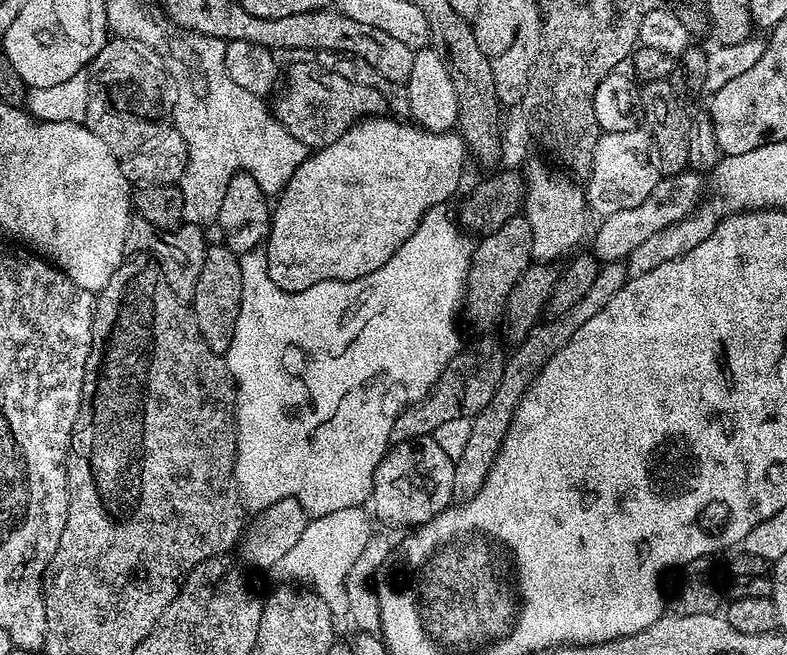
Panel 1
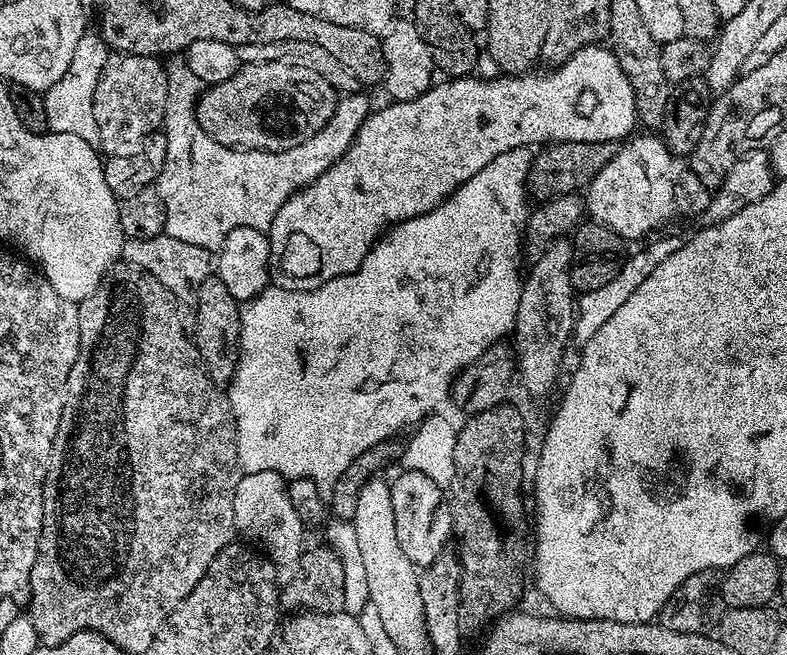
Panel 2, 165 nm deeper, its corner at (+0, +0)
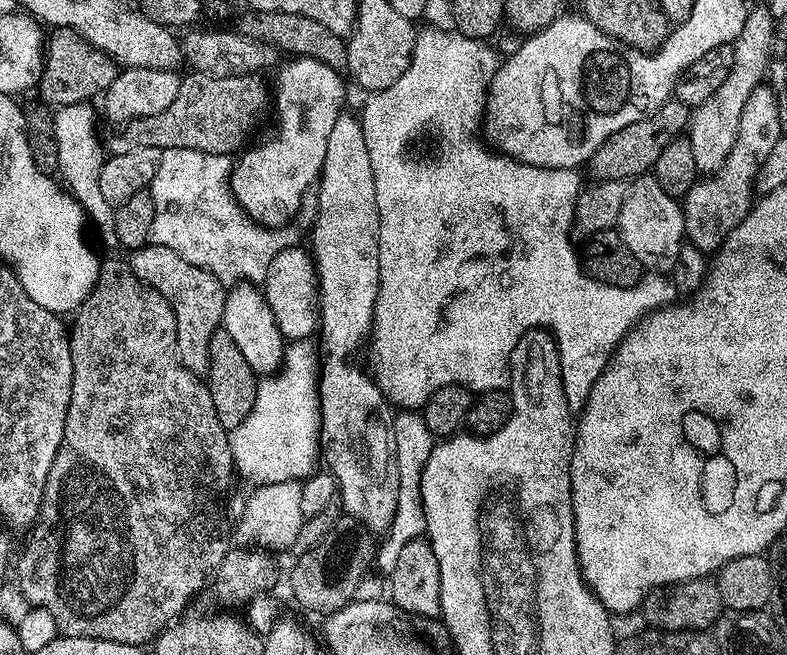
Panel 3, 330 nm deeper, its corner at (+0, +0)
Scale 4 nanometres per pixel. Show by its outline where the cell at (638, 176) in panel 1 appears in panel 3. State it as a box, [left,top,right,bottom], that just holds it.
[618,174,685,273]

